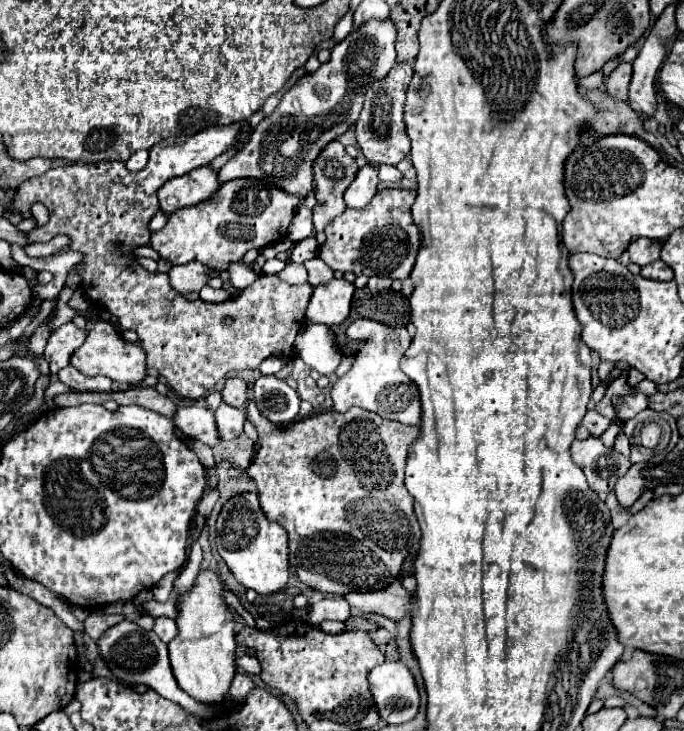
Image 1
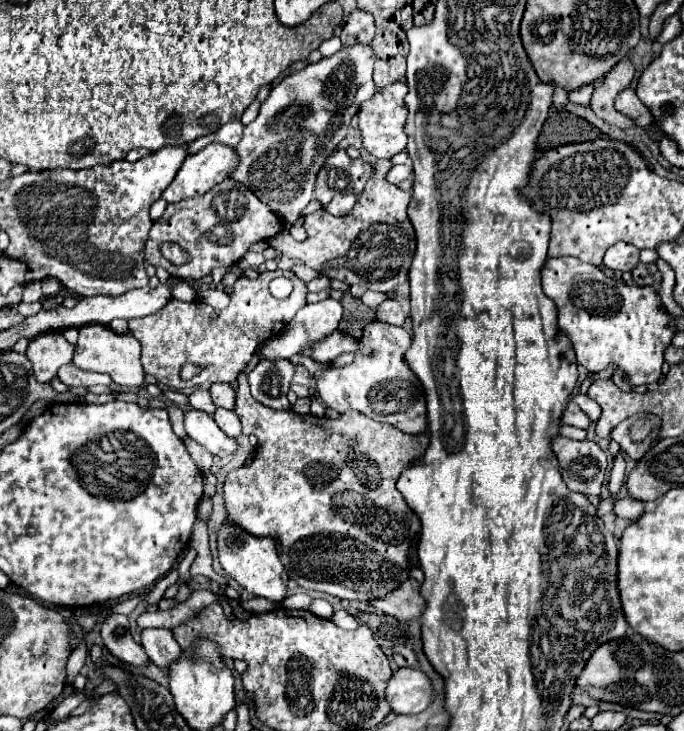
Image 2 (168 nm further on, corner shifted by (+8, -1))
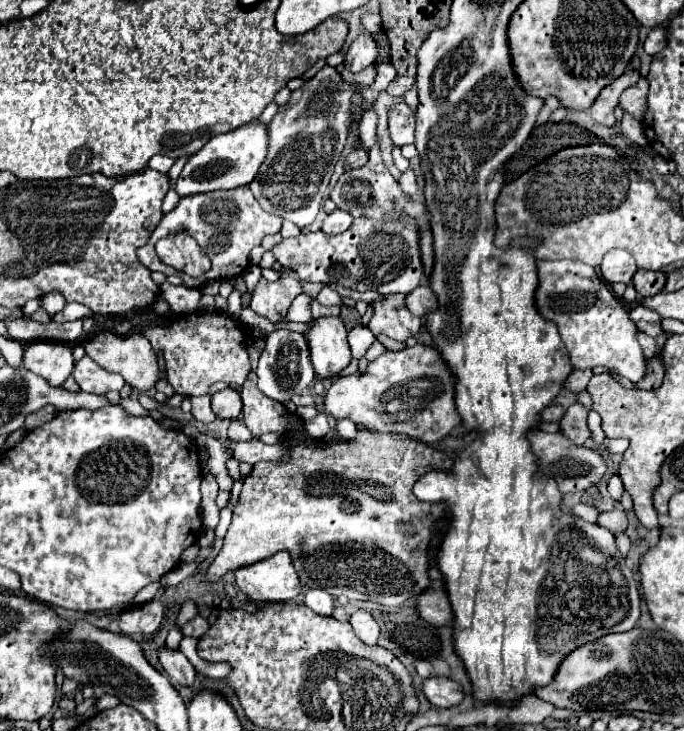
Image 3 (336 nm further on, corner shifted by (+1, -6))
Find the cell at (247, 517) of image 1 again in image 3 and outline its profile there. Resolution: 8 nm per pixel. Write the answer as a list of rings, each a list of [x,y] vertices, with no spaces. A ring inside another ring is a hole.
[[[280,551],[254,565],[234,571],[236,585],[254,601],[286,603],[300,595],[300,579],[292,567],[290,555]]]

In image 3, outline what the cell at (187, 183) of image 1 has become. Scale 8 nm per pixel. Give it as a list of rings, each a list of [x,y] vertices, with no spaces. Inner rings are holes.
[[[258,121],[246,123],[230,133],[222,133],[210,139],[198,153],[194,153],[184,165],[180,177],[174,183],[174,189],[180,197],[208,193],[218,189],[236,189],[240,185],[248,185],[260,169],[260,163],[266,157],[266,125]]]

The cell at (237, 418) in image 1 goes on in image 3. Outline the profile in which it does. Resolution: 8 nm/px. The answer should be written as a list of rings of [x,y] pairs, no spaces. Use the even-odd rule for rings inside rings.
[[[234,419],[234,421],[230,423],[230,427],[228,427],[228,437],[230,437],[232,441],[250,441],[250,439],[252,439],[252,433],[250,433],[250,429],[244,425],[244,421]]]

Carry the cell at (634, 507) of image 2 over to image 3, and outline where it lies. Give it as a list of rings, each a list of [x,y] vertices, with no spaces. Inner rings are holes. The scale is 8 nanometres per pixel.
[[[614,509],[614,511],[608,511],[608,513],[600,513],[598,525],[610,529],[612,533],[626,531],[626,527],[628,527],[628,515],[622,509]]]

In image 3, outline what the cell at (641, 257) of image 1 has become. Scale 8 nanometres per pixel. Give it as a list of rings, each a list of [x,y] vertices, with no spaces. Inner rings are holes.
[[[624,249],[608,251],[600,265],[600,273],[606,283],[616,283],[616,281],[630,283],[636,271],[638,267],[634,265],[634,257],[630,257],[630,253],[626,253]]]

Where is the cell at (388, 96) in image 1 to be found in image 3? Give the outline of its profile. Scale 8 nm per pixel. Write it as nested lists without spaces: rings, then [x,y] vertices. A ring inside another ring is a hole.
[[[396,103],[388,111],[388,131],[394,147],[414,143],[414,113],[408,103]]]

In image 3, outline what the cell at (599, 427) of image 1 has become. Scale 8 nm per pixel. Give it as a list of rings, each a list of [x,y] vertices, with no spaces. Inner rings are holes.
[[[552,403],[550,407],[546,407],[546,409],[542,411],[542,421],[562,421],[564,411],[566,411],[566,409],[564,409],[562,405]]]

